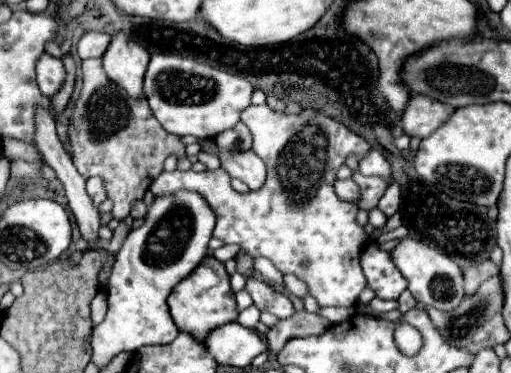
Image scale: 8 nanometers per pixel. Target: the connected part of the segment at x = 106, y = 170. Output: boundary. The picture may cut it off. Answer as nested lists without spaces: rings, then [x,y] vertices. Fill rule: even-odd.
[[[102,59],[82,61],[82,93],[70,117],[68,139],[78,173],[84,179],[100,177],[104,181],[114,219],[124,219],[130,213],[130,203],[144,197],[144,191],[160,175],[168,155],[184,157],[180,139],[166,133],[156,117],[152,117],[144,97],[130,99],[124,89],[106,77]]]

